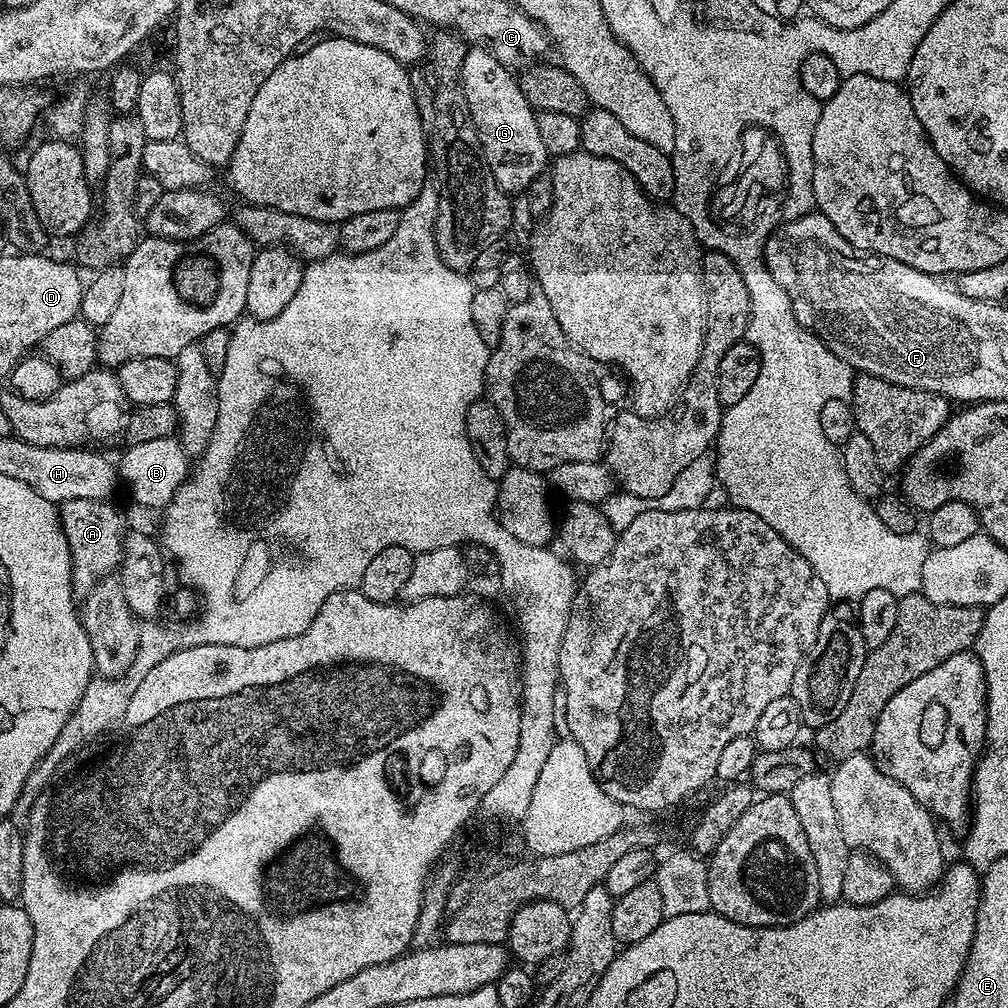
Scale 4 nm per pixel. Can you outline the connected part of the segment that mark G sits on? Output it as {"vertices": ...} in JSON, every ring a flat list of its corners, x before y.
{"vertices":[[472,46,469,47,466,58,462,62,462,86,480,145,484,151,484,157,498,186,509,194,523,193,531,186,536,176,545,175,550,164,550,157,542,142,542,134,538,134,536,112,530,106,530,102,526,102,526,94,522,94,519,79,514,75,513,69,498,62,498,58,494,58,494,54,490,54,484,48]]}

